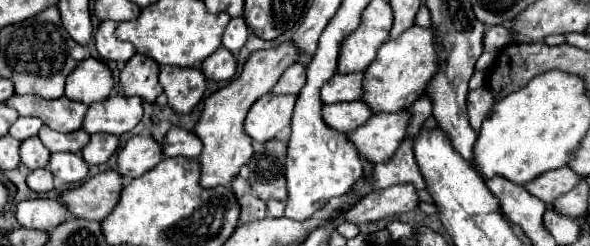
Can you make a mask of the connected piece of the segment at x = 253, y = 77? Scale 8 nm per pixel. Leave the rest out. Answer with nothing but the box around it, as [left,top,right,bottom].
[193,42,301,188]

